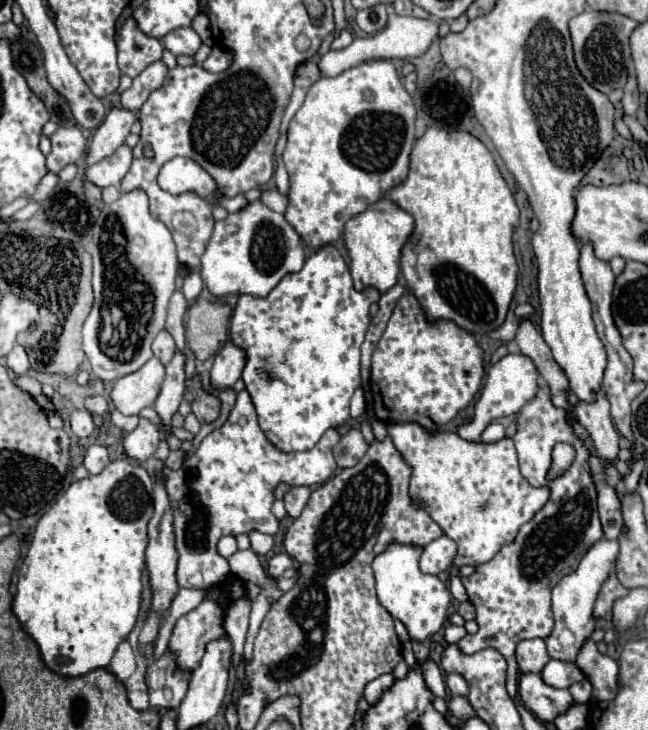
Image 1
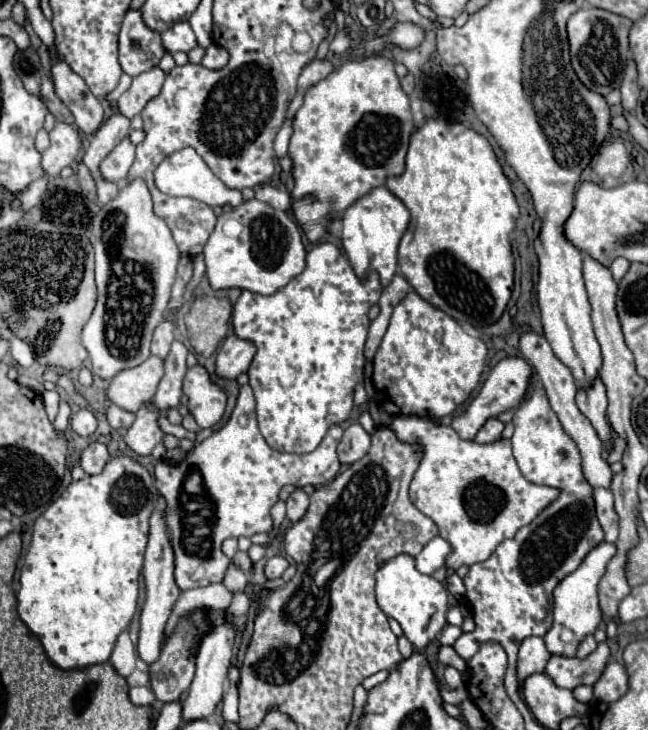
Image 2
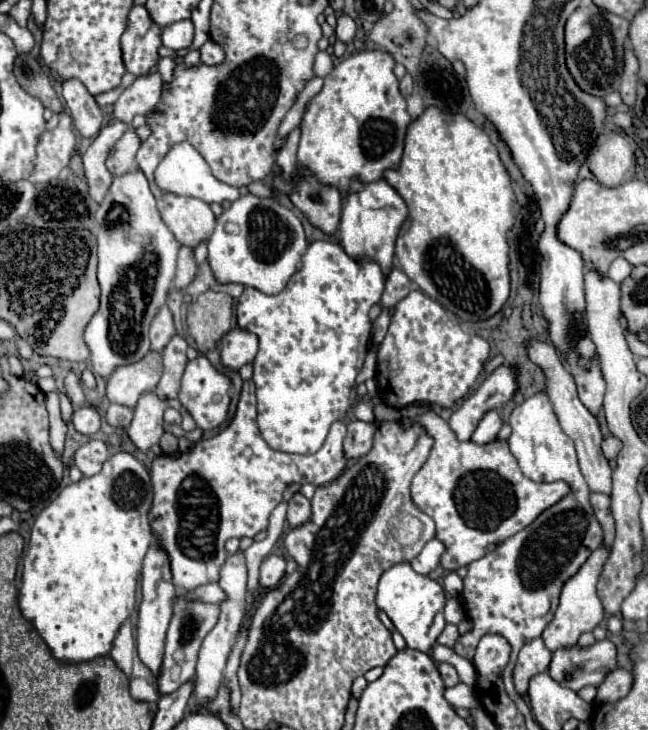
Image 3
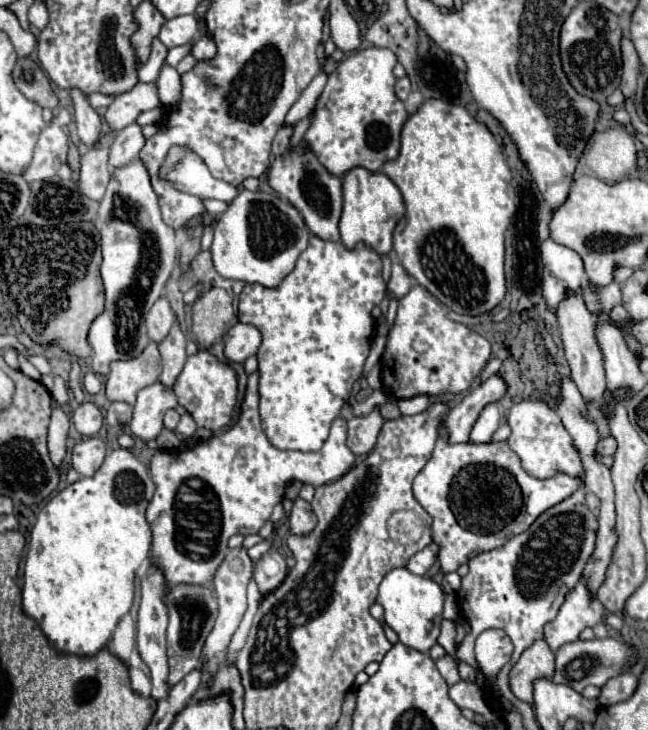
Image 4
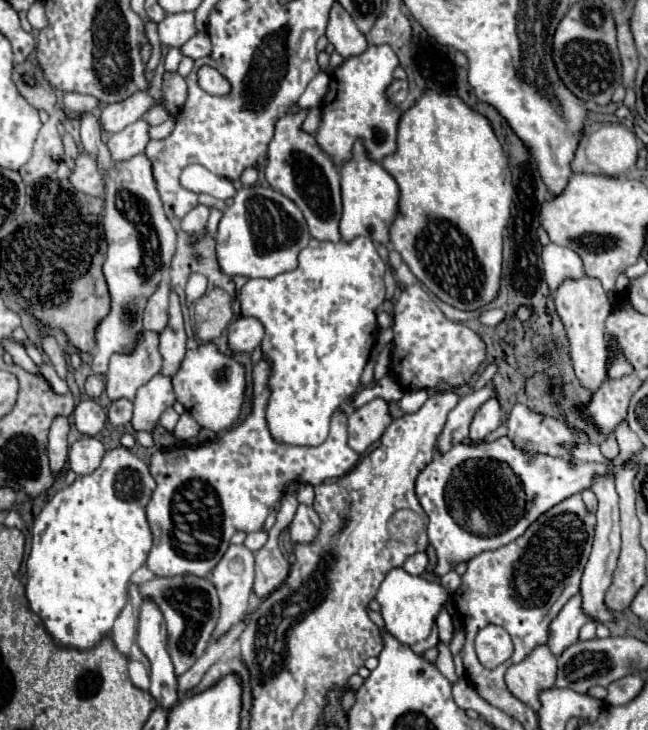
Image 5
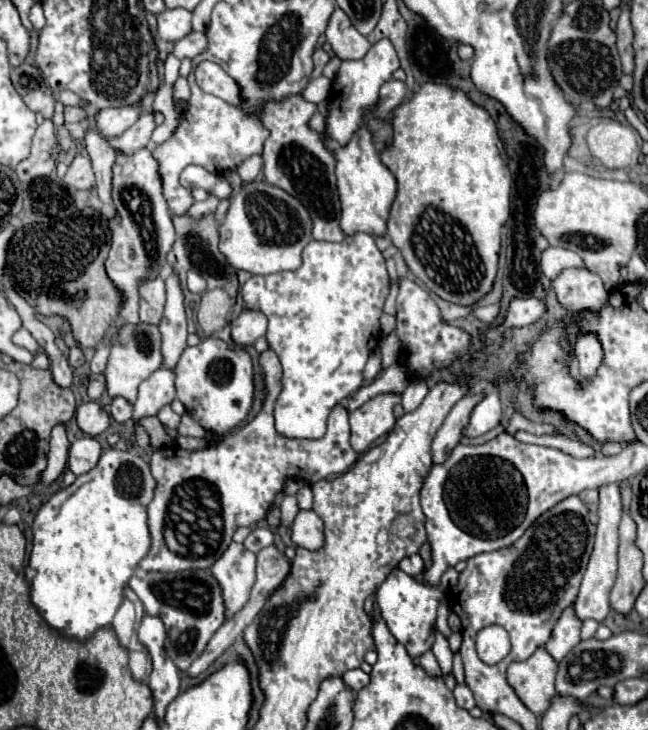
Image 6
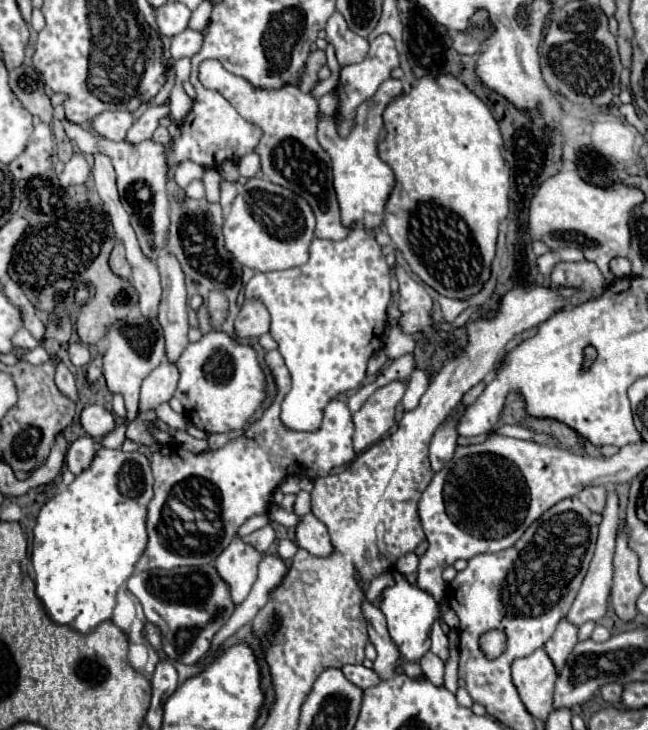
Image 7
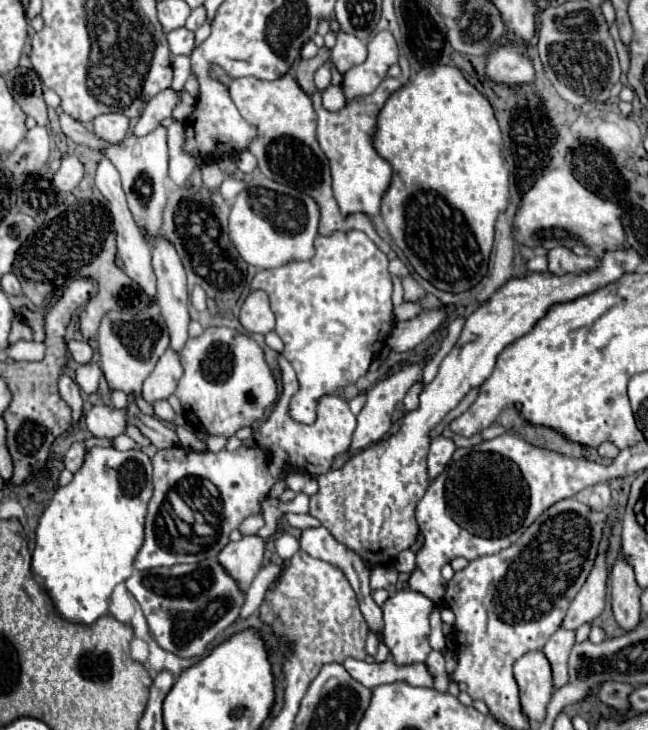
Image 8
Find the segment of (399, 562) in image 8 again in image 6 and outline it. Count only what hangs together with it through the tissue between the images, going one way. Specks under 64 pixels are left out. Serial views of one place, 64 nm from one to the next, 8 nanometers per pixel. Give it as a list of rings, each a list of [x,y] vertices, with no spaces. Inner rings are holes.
[[[414,554],[414,556],[408,556],[408,558],[404,558],[402,562],[400,562],[400,566],[398,566],[400,570],[404,570],[406,574],[410,574],[410,576],[418,576],[418,574],[422,574],[424,572],[424,560],[422,560],[422,556],[420,554]]]

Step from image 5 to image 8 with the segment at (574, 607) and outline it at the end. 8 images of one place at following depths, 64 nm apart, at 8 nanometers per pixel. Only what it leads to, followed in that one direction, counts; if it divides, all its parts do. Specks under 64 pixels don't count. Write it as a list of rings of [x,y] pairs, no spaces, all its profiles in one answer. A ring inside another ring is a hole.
[[[558,628],[544,646],[544,654],[550,660],[550,666],[554,672],[556,688],[568,682],[568,654],[572,646],[574,646],[574,630],[566,630],[566,628]]]

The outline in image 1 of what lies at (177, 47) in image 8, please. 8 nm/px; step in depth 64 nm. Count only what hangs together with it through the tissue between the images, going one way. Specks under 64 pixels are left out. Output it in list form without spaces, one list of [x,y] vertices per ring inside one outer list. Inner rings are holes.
[[[214,46],[210,58],[208,58],[202,66],[204,66],[208,72],[224,72],[224,70],[232,64],[232,60],[234,60],[234,58],[232,58],[232,52]]]

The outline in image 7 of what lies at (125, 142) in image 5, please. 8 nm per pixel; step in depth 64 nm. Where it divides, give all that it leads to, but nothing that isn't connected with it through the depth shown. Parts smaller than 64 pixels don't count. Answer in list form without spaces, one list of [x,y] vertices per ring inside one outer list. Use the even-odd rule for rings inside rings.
[[[150,104],[148,110],[132,124],[132,128],[128,130],[128,134],[126,134],[124,140],[126,140],[128,144],[140,144],[140,142],[152,138],[154,130],[158,128],[158,120],[164,118],[168,112],[170,112],[168,104],[164,104],[164,106]]]

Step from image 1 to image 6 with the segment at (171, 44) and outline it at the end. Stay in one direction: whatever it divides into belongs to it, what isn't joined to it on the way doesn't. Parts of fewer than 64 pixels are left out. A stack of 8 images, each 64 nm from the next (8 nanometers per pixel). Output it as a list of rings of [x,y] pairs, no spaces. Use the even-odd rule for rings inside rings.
[[[184,8],[164,10],[158,16],[158,36],[166,42],[178,42],[192,32],[192,12]]]

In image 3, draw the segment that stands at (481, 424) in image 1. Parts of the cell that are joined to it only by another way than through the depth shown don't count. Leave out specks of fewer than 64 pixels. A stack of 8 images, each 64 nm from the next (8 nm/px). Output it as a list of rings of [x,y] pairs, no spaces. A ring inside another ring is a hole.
[[[498,366],[480,388],[462,402],[462,406],[452,414],[450,428],[460,440],[470,440],[482,416],[510,402],[518,390],[518,370],[514,366]]]

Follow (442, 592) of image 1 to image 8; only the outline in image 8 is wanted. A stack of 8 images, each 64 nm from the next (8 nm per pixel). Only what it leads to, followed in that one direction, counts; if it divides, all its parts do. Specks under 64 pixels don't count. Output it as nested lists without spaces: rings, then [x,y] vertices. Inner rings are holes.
[[[396,590],[382,606],[384,612],[384,642],[388,644],[392,658],[396,664],[414,664],[414,662],[424,662],[426,656],[430,654],[430,644],[428,644],[428,632],[430,632],[430,612],[436,608],[436,604],[426,598],[424,594],[416,590]]]

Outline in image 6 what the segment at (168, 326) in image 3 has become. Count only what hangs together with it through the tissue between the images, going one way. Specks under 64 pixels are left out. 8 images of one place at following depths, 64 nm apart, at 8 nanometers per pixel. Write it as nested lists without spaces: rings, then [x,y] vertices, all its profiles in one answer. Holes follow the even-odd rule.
[[[156,278],[156,280],[146,280],[144,284],[140,284],[140,320],[146,324],[154,324],[158,326],[162,320],[162,312],[164,312],[164,304],[166,304],[166,288],[164,288],[164,280]]]

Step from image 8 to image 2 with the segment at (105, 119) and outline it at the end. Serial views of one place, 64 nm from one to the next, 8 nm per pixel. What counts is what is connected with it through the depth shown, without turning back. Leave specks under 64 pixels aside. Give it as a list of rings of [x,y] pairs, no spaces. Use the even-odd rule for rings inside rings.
[[[154,66],[146,72],[138,74],[132,80],[132,86],[120,96],[118,112],[128,118],[134,118],[136,114],[140,114],[144,110],[144,104],[160,92],[164,78],[166,78],[166,72],[162,72],[160,66]]]

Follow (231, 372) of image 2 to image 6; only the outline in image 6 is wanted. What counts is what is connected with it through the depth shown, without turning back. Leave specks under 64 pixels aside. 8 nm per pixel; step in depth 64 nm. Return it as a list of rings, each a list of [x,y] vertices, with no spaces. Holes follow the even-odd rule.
[[[244,310],[236,320],[232,320],[232,340],[238,346],[252,346],[266,332],[268,320],[260,316],[260,312]]]

